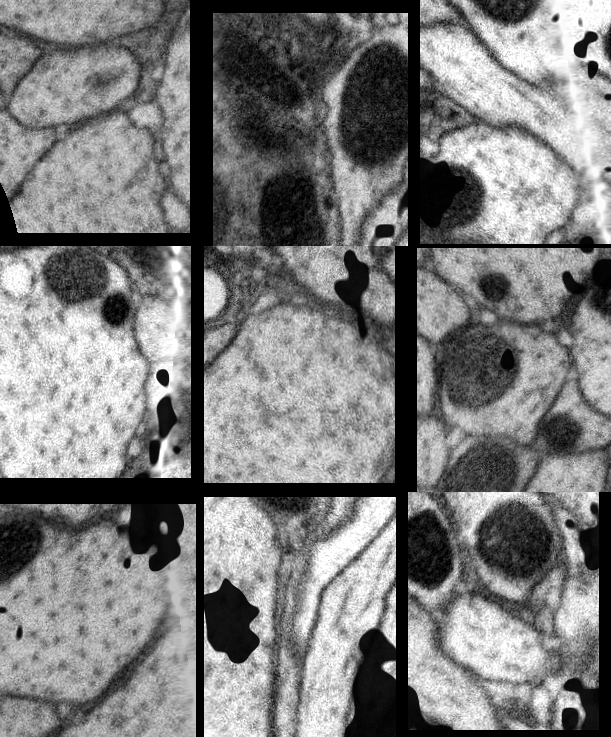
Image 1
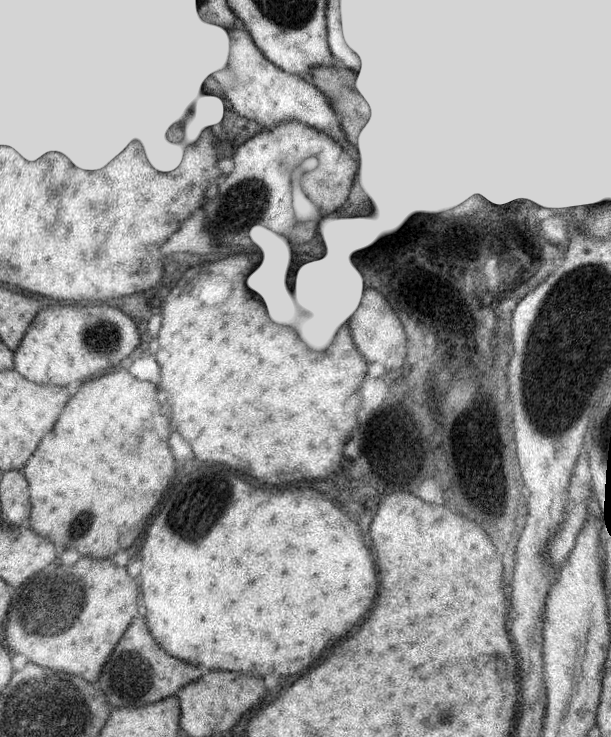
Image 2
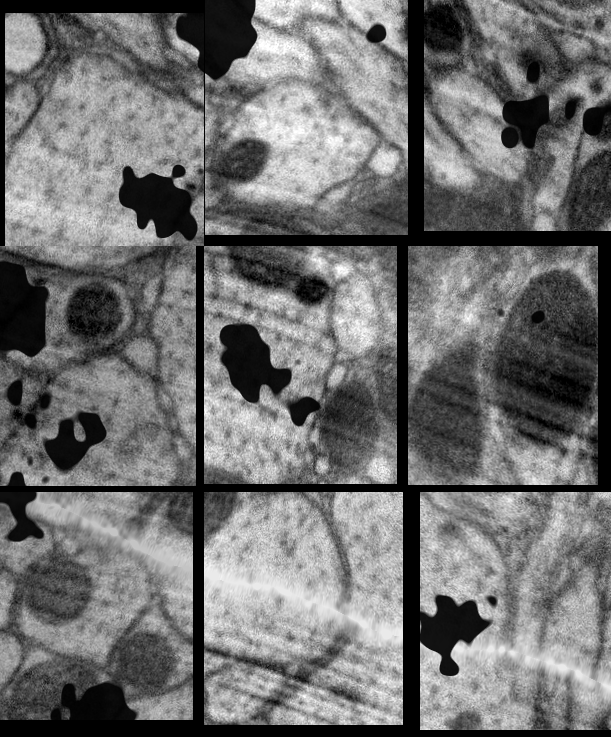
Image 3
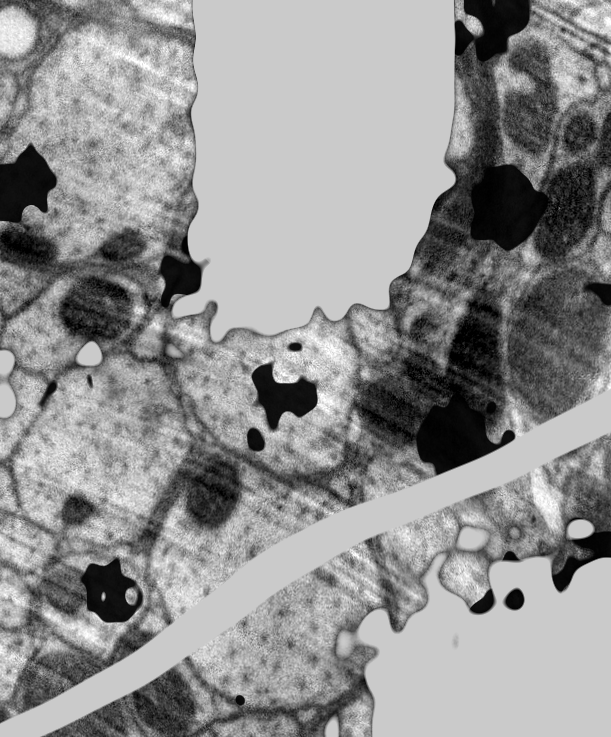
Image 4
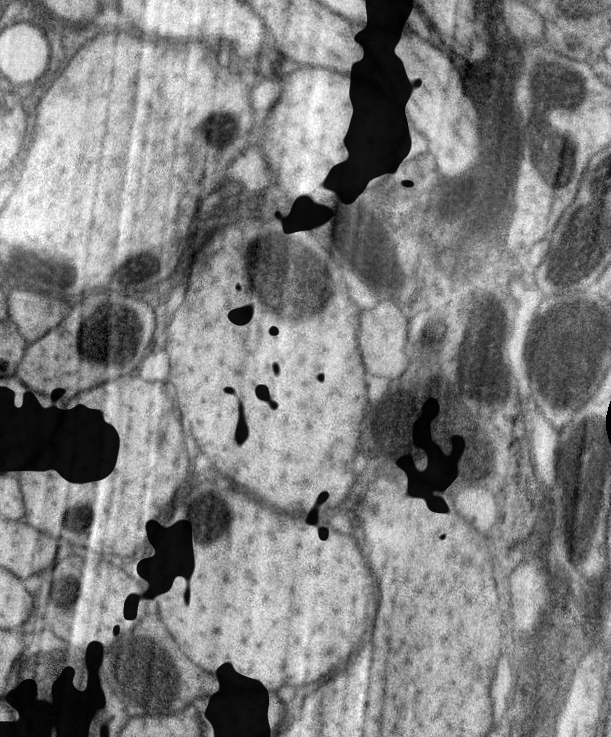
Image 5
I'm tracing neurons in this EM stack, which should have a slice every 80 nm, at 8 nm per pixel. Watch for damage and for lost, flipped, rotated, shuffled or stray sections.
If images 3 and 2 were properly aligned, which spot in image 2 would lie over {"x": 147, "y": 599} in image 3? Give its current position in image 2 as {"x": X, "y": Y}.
{"x": 133, "y": 613}

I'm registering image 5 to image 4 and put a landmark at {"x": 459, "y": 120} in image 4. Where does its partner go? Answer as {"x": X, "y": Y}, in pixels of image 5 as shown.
{"x": 475, "y": 142}

